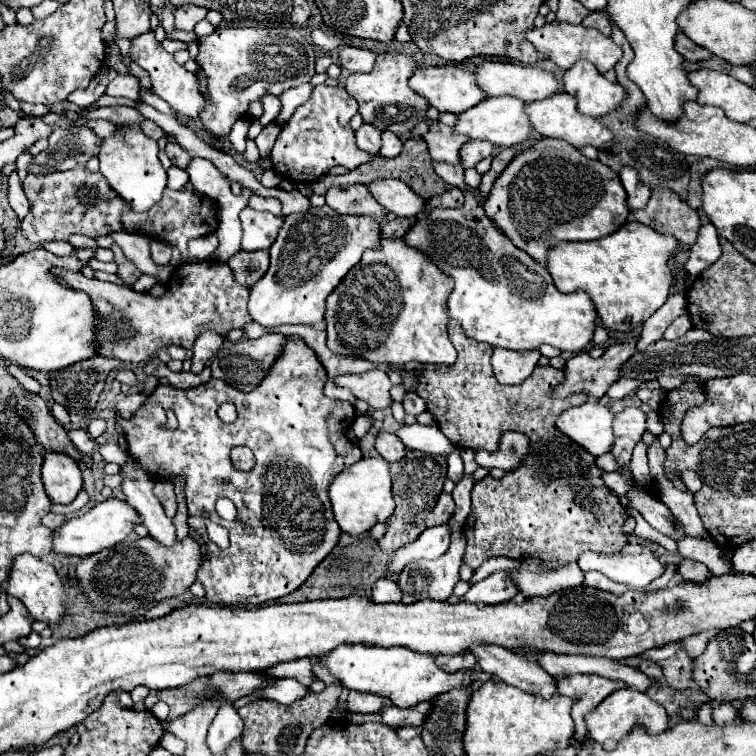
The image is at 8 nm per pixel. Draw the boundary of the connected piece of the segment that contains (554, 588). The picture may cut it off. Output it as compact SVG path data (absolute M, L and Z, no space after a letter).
M531 558L521 560L521 568L511 574L511 578L519 586L519 592L523 594L523 598L549 596L553 592L559 592L561 588L581 586L583 584L581 576L583 576L583 572L577 566L577 562L571 562L557 570L551 570Z

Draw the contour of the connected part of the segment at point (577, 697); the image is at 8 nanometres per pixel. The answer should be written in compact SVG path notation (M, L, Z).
M575 674L575 676L561 678L557 682L557 686L563 696L569 696L575 700L575 704L571 708L571 718L575 722L575 736L581 738L587 734L585 722L583 722L585 714L591 712L605 696L623 688L625 684L621 684L617 680L595 676L595 674Z

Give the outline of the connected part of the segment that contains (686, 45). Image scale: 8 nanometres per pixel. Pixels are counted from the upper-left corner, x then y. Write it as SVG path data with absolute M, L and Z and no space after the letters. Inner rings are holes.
M677 34L675 36L675 50L685 58L685 60L689 60L689 62L701 62L701 60L705 60L705 58L711 58L711 54L709 52L705 52L703 48L699 48L697 44L693 44L685 34Z

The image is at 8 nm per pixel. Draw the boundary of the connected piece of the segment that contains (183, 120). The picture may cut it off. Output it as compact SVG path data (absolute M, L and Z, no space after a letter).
M153 32L141 34L141 36L137 36L133 40L131 58L133 58L135 64L139 64L143 70L149 72L151 82L153 82L153 88L151 90L171 106L171 110L177 114L177 122L181 126L189 126L189 122L193 122L199 130L205 130L205 126L199 120L199 112L205 106L205 98L199 92L199 80L197 80L197 74L195 72L189 72L183 66L179 66L173 60L173 54L165 52L165 48L155 40L155 34Z

